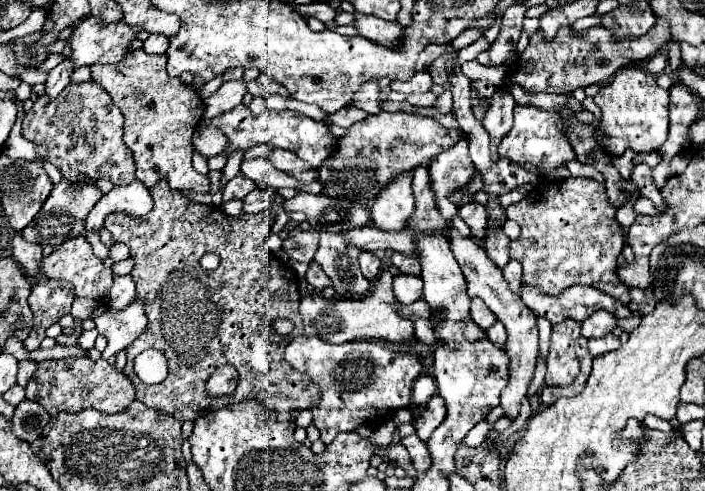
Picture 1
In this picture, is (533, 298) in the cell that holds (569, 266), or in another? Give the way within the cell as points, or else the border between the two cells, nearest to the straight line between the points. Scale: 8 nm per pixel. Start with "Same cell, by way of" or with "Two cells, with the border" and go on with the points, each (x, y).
Two cells, with the border (522, 282), (528, 286), (538, 287), (549, 295), (560, 295), (561, 291), (573, 285), (590, 285), (600, 289)

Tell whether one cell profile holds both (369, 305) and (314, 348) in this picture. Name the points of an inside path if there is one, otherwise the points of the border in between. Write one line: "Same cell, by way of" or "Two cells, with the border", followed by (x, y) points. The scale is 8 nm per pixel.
Two cells, with the border (304, 336), (313, 336), (322, 339), (327, 343), (332, 344), (341, 344), (362, 340), (381, 340), (386, 341), (387, 343), (397, 344), (399, 346)

